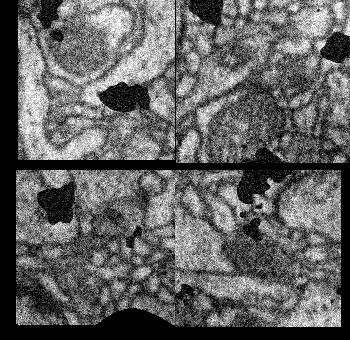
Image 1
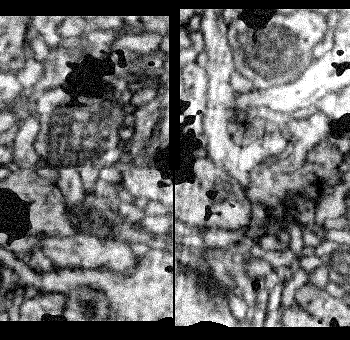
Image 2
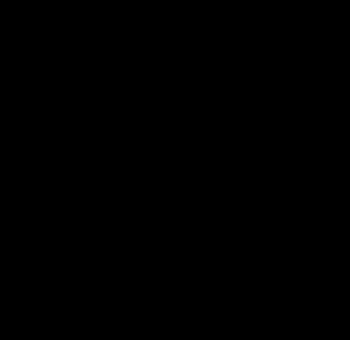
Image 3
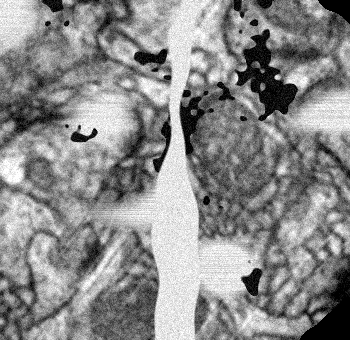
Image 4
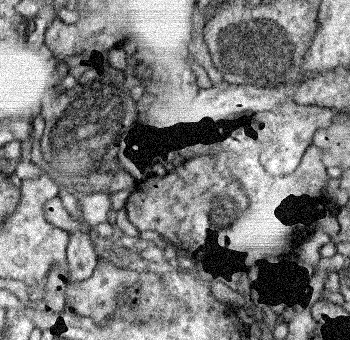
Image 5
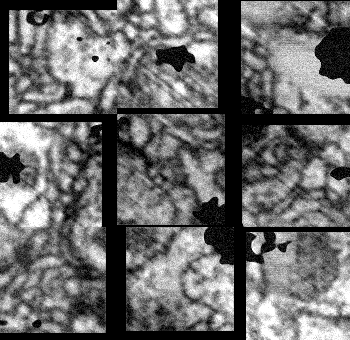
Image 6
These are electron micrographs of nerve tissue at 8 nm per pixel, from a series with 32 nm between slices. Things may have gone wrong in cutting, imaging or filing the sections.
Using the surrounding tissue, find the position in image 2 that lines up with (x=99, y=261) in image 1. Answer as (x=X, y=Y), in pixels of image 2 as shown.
(x=268, y=248)

